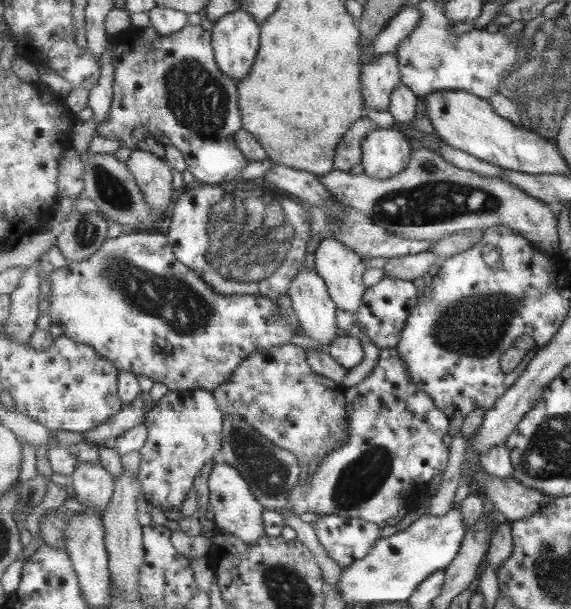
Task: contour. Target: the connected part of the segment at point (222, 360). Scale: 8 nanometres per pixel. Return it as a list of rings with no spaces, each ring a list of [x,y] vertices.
[[[140,233],[120,234],[117,238],[109,238],[94,256],[83,262],[66,261],[66,265],[60,269],[55,269],[50,275],[50,314],[51,323],[62,329],[65,336],[71,337],[75,341],[91,345],[96,348],[107,360],[110,360],[115,367],[121,371],[133,372],[135,375],[146,376],[152,382],[163,383],[171,391],[187,391],[203,389],[214,393],[219,387],[226,384],[239,368],[240,364],[248,356],[263,349],[270,349],[274,346],[289,344],[291,338],[295,336],[297,326],[300,322],[295,313],[287,318],[283,317],[281,308],[271,299],[254,295],[219,295],[201,278],[195,271],[187,267],[177,258],[173,246],[168,240],[167,233]]]

